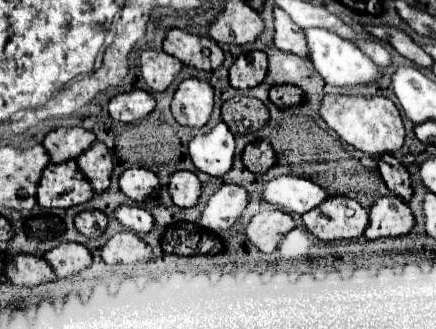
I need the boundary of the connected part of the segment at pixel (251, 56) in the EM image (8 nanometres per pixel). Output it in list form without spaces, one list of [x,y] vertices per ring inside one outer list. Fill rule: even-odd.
[[[250,51],[238,55],[228,71],[230,85],[234,89],[250,89],[258,85],[266,77],[266,65],[268,63],[264,51]]]

